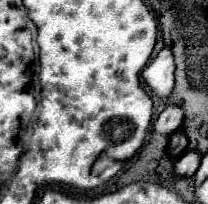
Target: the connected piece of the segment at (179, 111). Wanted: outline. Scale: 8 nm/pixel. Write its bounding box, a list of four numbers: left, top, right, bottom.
[154,104,184,136]

